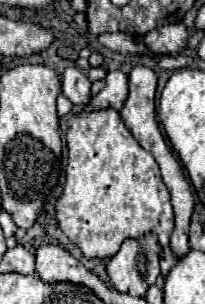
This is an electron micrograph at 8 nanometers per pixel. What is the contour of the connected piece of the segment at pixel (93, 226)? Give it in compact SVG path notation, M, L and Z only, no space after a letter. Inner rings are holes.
M116 109L98 111L78 111L68 119L66 131L68 145L68 165L66 183L62 195L58 197L54 211L56 223L66 233L66 237L84 253L88 259L110 259L118 253L126 239L142 239L148 233L158 237L160 249L168 245L170 231L174 225L174 211L170 203L170 193L160 179L160 169L154 157L140 147L140 143L126 129L120 113Z

